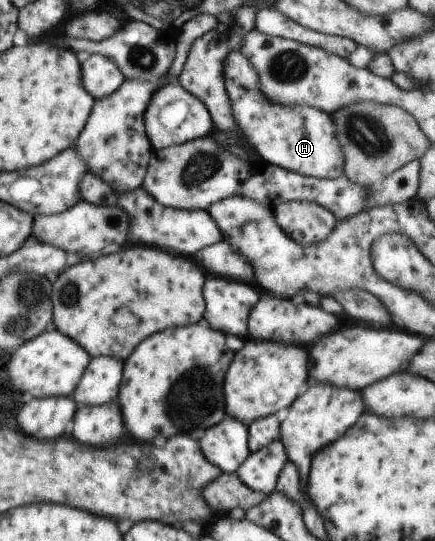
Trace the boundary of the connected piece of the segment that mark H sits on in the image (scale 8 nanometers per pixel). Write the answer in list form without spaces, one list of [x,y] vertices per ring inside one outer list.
[[[230,51],[228,59],[224,61],[224,81],[226,81],[226,91],[232,103],[232,115],[236,119],[236,125],[244,133],[244,137],[263,160],[271,165],[316,178],[335,179],[343,176],[344,153],[336,138],[333,118],[330,114],[310,107],[310,105],[280,105],[272,103],[262,91],[258,82],[260,75],[252,67],[250,61],[242,55],[240,51]]]

